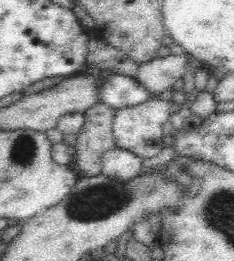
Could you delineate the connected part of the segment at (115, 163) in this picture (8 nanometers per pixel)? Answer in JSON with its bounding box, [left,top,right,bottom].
[101,146,144,180]

